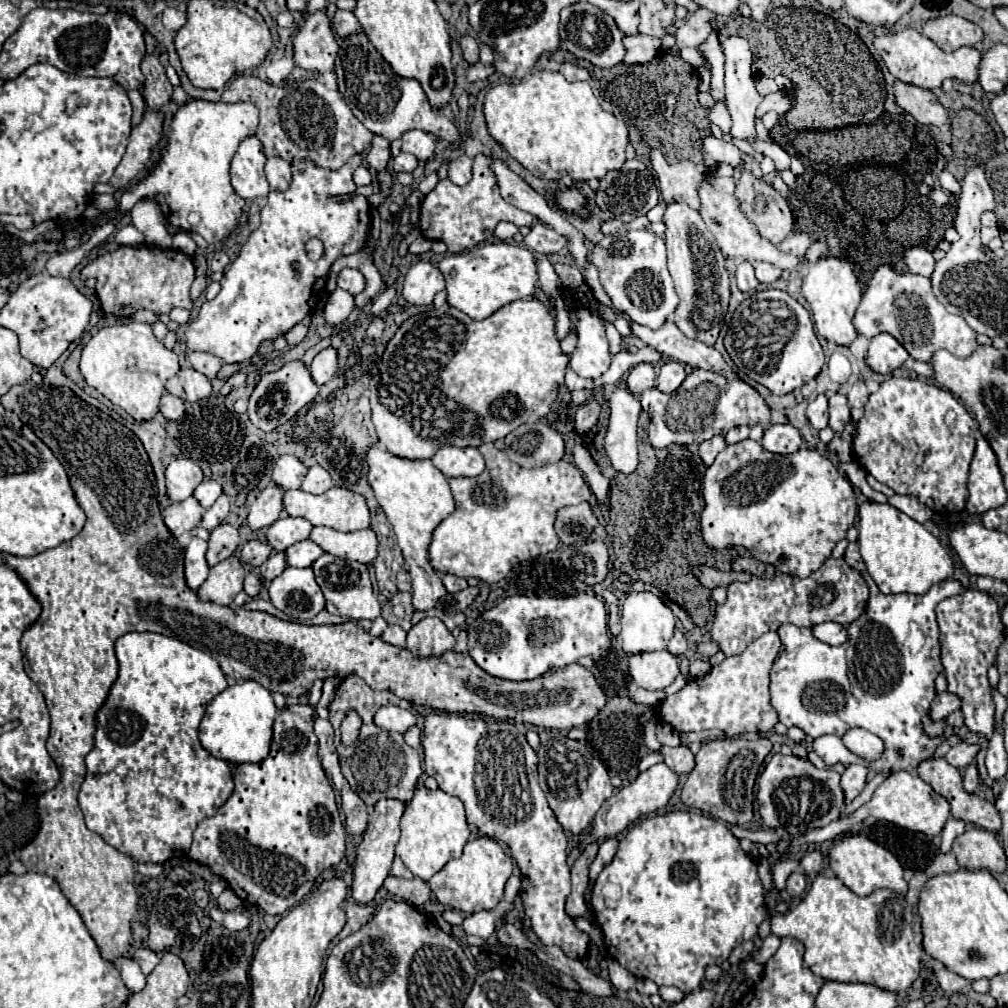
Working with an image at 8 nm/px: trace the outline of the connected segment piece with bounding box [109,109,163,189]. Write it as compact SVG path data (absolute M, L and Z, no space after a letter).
M147 109L143 115L143 121L131 131L127 151L119 167L113 171L109 185L117 189L129 187L129 183L137 177L139 171L145 169L147 161L151 159L151 149L155 143L159 143L161 131L163 131L163 115Z

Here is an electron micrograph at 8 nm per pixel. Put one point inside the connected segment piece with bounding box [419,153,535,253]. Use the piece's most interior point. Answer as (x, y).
(463, 217)

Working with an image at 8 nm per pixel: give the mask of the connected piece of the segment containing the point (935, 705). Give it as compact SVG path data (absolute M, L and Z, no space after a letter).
M943 691L943 693L939 693L939 695L933 699L933 703L931 703L931 717L933 717L935 721L945 719L949 713L953 713L953 711L959 709L959 707L961 707L959 695L951 695L951 693Z

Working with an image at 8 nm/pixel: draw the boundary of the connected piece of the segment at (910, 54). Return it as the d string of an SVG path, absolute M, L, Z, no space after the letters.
M917 29L887 31L875 39L875 47L885 59L893 77L923 89L937 89L941 87L943 79L957 79L965 85L973 85L979 79L979 59L983 57L983 51L977 47L959 47L957 51L945 53Z

